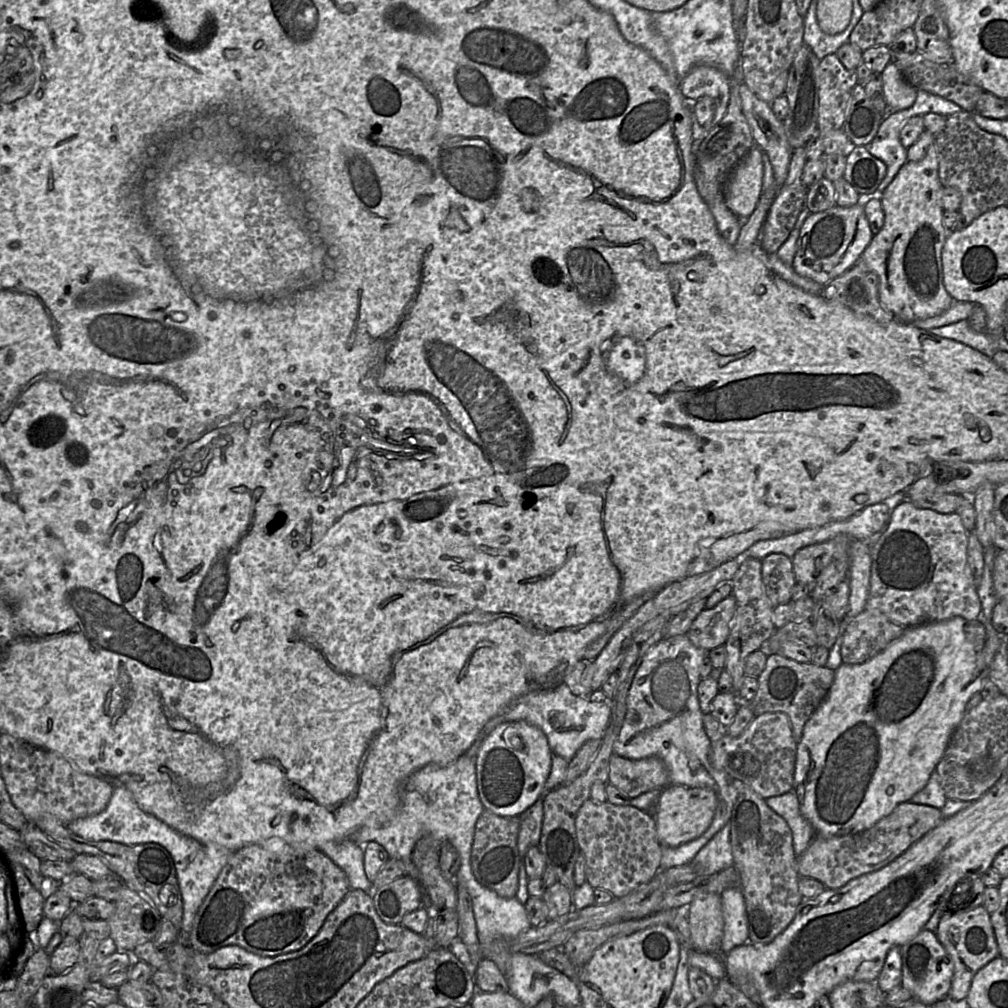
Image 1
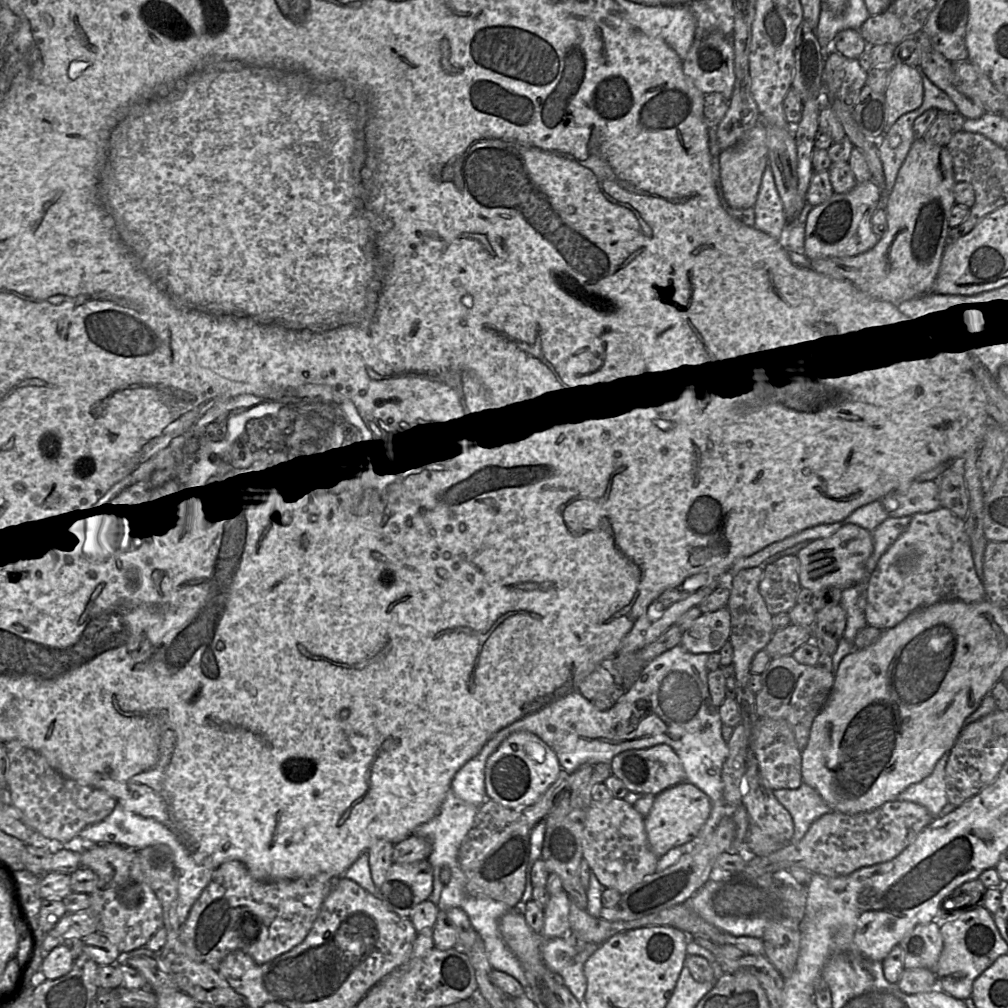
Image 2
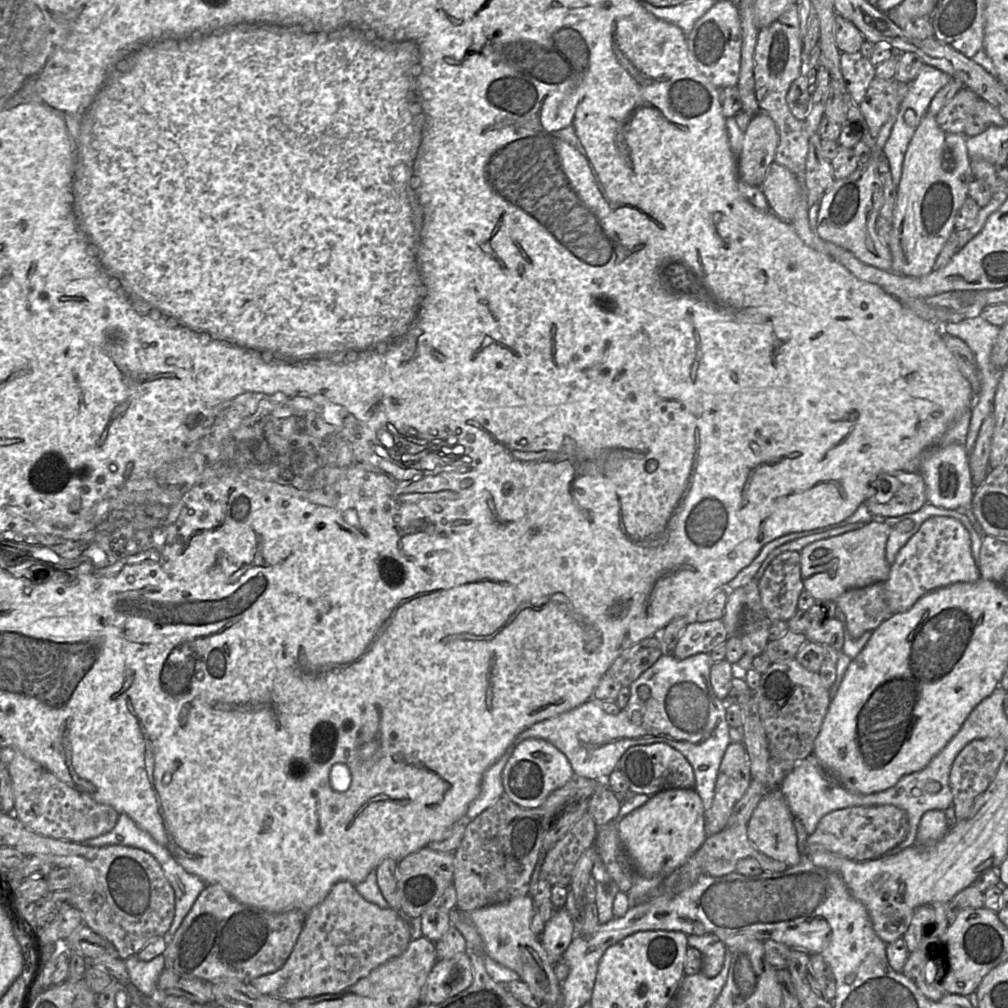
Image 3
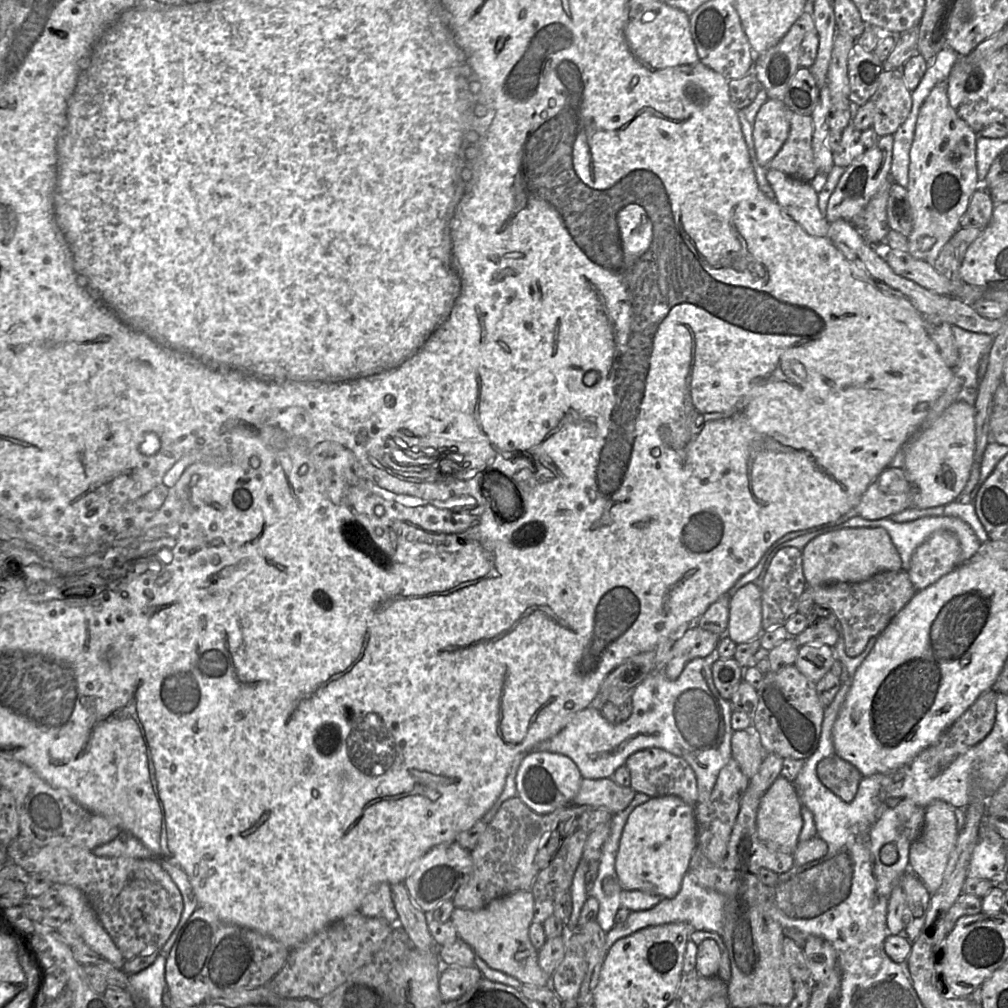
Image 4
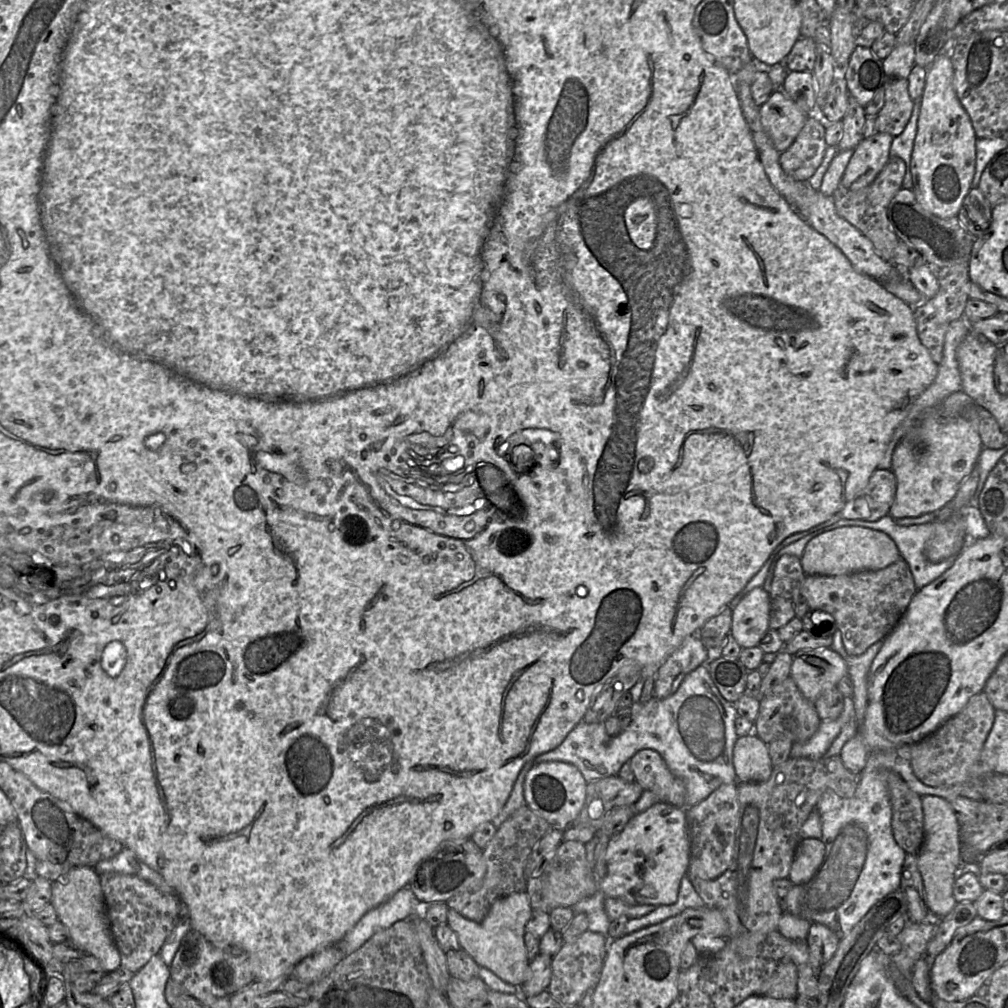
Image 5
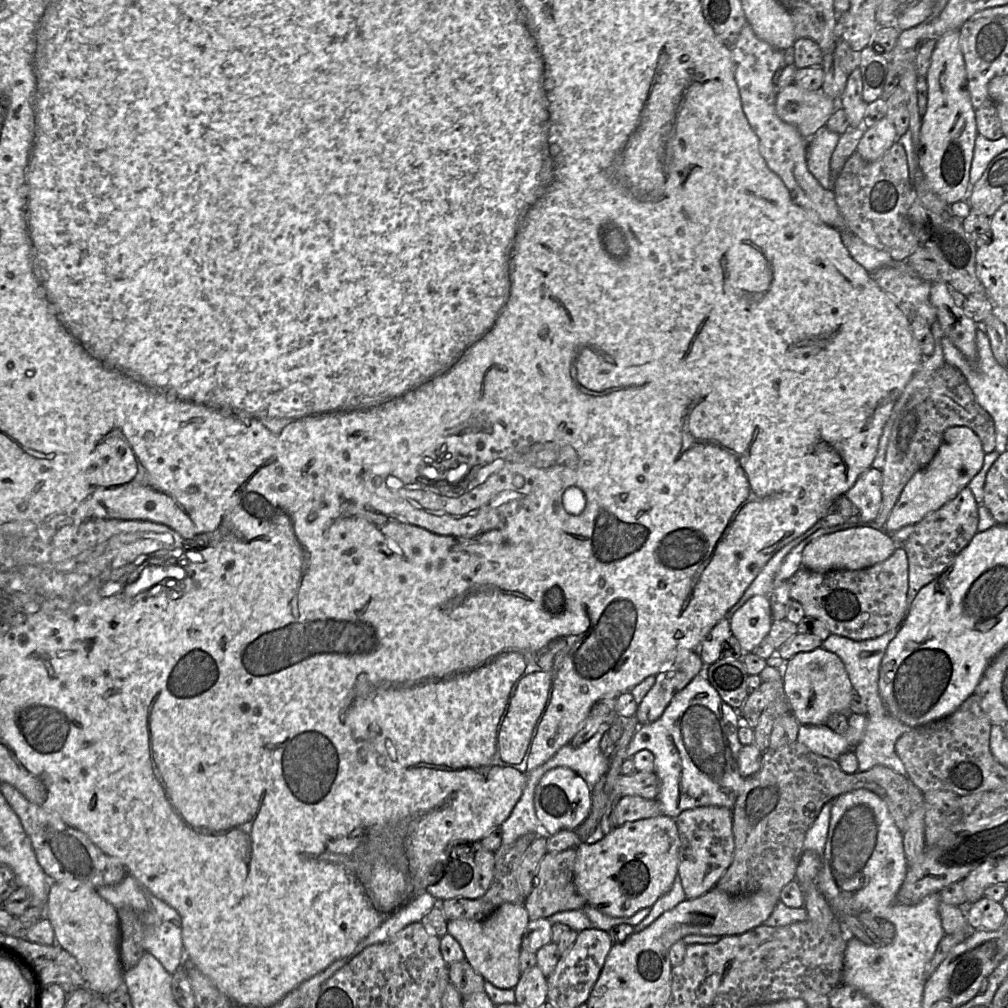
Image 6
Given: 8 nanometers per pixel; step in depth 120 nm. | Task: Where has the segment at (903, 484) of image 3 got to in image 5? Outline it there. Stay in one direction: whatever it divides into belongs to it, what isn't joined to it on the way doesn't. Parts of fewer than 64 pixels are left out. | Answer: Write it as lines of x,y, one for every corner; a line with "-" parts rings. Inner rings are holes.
876,469
867,486
839,512
840,519
877,521
889,515
896,489
896,477
893,471

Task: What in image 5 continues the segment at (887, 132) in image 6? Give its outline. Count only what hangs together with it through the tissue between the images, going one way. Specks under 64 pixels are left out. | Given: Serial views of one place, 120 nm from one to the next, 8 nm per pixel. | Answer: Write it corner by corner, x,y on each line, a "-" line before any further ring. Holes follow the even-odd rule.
884,132
864,138
855,148
840,184
846,189
858,190
872,183
889,160
893,139

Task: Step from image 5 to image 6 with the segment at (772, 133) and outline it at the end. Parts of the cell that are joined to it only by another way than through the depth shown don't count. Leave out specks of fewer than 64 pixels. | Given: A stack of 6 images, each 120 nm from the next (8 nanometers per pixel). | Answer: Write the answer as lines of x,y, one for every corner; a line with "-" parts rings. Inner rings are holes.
792,84
777,92
775,109
778,117
785,123
793,125
805,139
810,139
837,109
837,101
827,96
822,89
808,91

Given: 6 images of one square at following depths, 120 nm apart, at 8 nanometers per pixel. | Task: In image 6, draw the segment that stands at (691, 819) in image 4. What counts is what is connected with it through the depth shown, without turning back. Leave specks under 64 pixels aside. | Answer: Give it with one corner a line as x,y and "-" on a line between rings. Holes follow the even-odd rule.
661,814
653,818
641,819
618,826
599,842
581,842
576,847
574,883
578,893
601,913
616,918
631,917
645,908
651,908
656,901
667,893
679,868
680,838
676,820

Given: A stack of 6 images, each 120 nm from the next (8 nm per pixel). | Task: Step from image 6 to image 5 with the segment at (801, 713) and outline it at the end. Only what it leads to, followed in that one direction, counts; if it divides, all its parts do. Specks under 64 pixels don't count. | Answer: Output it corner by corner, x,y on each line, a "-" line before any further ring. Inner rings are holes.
831,648
799,650
793,656
790,677
813,703
824,691
837,687
846,675
846,662

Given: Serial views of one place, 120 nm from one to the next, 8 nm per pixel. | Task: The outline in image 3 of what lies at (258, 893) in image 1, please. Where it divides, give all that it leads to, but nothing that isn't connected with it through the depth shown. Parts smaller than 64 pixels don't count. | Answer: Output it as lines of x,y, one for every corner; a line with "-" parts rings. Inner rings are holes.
219,884
206,885
176,933
167,943
164,952
165,968
183,978
206,982
237,979
249,983
257,977
277,971
285,964
303,929
306,918
307,913
302,910
292,909
272,913
245,905
230,896

